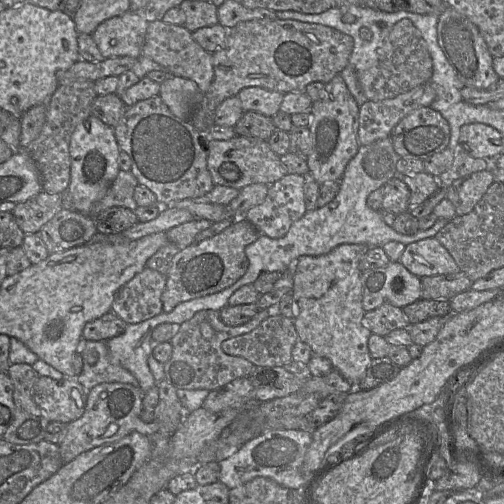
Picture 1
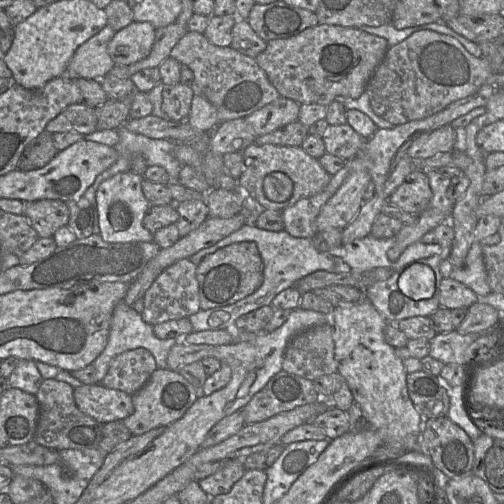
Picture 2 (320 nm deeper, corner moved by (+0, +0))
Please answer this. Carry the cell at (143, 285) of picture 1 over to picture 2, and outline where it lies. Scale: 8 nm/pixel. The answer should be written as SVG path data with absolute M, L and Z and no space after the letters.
M182 259L161 272L142 297L142 319L150 325L156 325L169 320L189 318L199 312L201 309L196 269L197 265L190 259Z

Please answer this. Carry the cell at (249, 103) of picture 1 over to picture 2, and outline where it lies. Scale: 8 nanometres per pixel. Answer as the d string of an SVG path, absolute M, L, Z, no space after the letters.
M280 97L244 119L255 135L261 136L297 121L299 109L296 101Z

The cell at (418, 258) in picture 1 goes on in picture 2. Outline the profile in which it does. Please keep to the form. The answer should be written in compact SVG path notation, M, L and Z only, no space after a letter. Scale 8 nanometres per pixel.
M474 242L472 244L464 266L462 268L453 266L450 278L468 286L478 297L484 297L492 292L484 263L481 243Z

